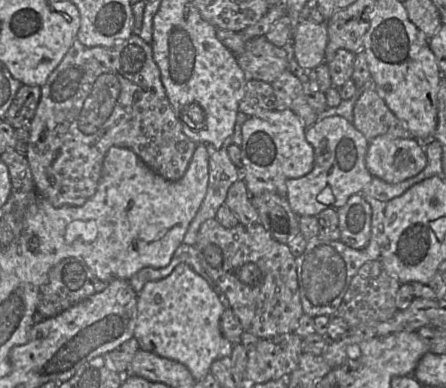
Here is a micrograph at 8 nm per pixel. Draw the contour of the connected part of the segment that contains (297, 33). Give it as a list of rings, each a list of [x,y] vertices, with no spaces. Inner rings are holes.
[[[307,19],[300,21],[292,31],[290,43],[298,64],[305,70],[313,70],[325,63],[328,44],[327,22],[318,24]]]

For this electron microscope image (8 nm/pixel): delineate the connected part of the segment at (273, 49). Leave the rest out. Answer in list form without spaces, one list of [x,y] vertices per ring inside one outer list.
[[[266,37],[247,41],[244,52],[235,56],[248,80],[261,80],[272,84],[289,70],[286,50],[273,45]]]

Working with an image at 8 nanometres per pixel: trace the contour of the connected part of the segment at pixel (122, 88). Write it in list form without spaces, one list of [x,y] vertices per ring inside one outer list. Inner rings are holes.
[[[133,34],[111,47],[86,47],[76,39],[40,88],[41,96],[30,122],[25,157],[38,196],[53,206],[81,206],[91,198],[100,181],[105,155],[113,146],[132,150],[166,180],[177,181],[186,173],[197,144],[186,136],[175,116],[153,58],[152,45],[138,35]]]

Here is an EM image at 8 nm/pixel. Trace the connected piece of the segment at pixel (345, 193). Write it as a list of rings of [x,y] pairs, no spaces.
[[[339,115],[321,117],[307,127],[305,136],[314,148],[314,167],[305,176],[286,181],[286,199],[299,217],[317,216],[328,208],[337,210],[347,203],[351,195],[361,193],[374,178],[365,163],[369,140],[352,122]]]

